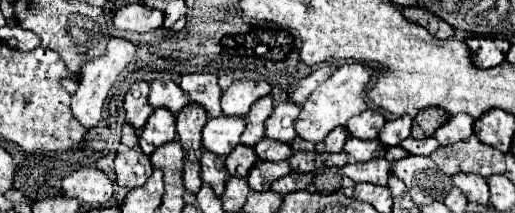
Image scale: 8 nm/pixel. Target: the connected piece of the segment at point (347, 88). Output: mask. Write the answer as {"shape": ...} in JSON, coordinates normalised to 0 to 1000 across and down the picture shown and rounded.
{"shape":[[[680,291],[660,310],[629,394],[621,394],[590,479],[590,498],[583,507],[583,535],[575,554],[571,610],[583,648],[598,657],[598,667],[625,667],[652,592],[668,592],[683,545],[707,526],[711,498],[711,394],[718,376],[718,357],[726,347],[722,319],[711,319],[699,291]]]}

